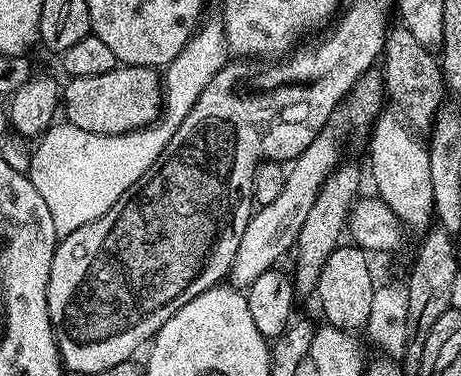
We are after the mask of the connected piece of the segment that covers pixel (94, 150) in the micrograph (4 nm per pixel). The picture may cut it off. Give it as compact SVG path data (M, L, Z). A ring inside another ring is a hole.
M160 113L159 119L144 130L128 134L95 134L66 122L56 123L44 131L27 175L41 193L41 200L45 200L49 216L53 216L56 235L68 234L81 228L81 224L100 218L130 186L149 172L179 127L180 115L167 113Z

